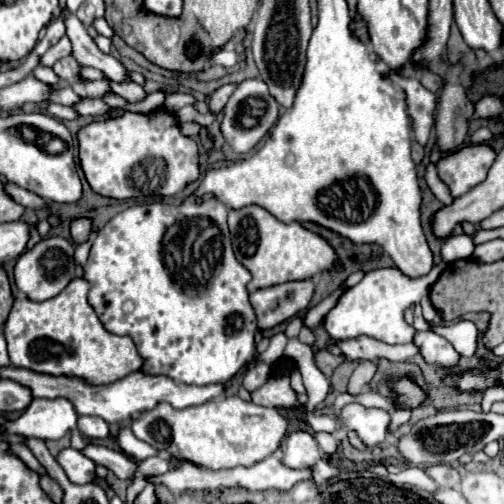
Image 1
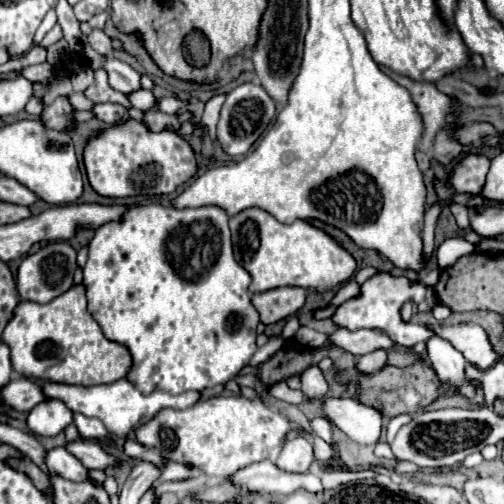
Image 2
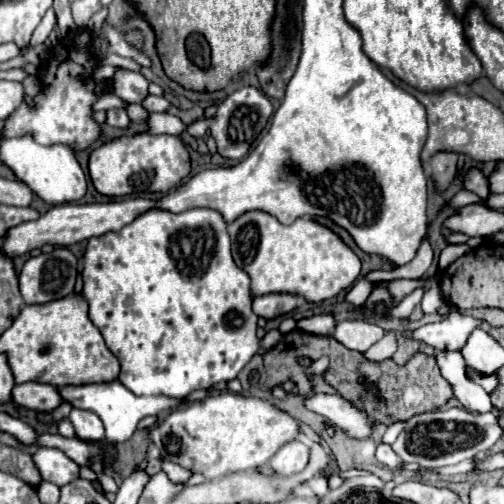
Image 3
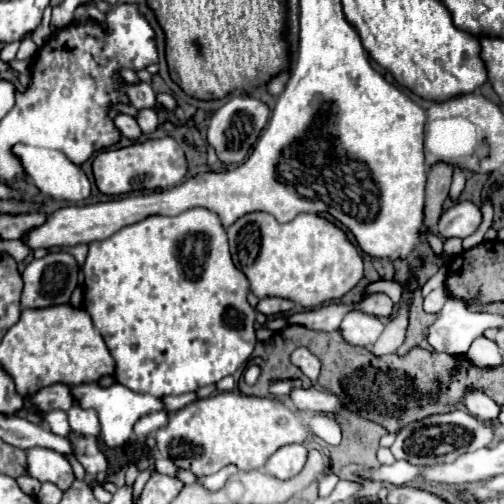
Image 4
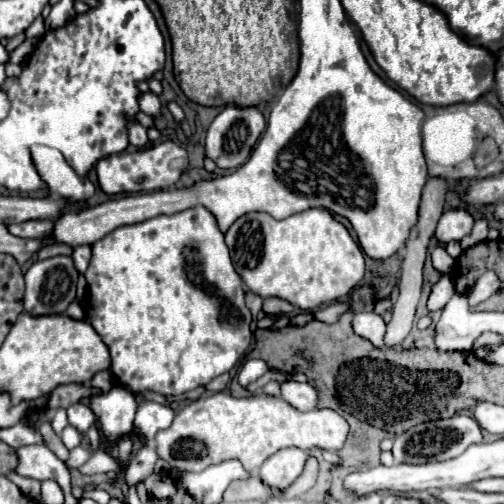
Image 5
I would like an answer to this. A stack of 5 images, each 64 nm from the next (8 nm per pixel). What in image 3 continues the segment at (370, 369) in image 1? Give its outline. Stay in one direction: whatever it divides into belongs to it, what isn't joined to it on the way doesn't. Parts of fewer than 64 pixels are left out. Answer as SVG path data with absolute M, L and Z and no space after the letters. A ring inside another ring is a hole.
M388 330L374 346L370 346L366 350L366 358L372 362L382 362L386 358L390 358L398 348L398 336L394 330Z

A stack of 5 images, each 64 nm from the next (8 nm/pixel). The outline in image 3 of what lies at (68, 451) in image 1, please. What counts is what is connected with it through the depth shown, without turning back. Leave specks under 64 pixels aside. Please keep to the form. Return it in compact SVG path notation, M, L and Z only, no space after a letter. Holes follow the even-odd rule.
M38 448L32 454L32 460L40 472L40 478L54 482L56 486L64 486L66 482L78 478L78 464L56 448Z

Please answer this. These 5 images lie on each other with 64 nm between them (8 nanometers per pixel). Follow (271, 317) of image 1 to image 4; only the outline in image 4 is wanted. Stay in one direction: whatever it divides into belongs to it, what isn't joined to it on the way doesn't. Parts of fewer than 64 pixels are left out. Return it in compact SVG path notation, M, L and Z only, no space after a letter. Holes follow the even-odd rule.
M264 298L260 300L260 304L256 306L258 312L272 316L272 314L280 314L280 312L288 312L290 308L294 308L294 302L290 300L282 300L282 298Z

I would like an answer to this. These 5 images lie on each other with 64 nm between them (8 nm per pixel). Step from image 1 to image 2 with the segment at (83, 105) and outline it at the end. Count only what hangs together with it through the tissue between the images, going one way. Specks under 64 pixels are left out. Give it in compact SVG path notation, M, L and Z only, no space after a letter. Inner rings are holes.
M96 104L94 112L96 112L96 116L98 116L100 120L104 120L108 126L120 124L120 122L126 118L126 110L124 110L120 104Z

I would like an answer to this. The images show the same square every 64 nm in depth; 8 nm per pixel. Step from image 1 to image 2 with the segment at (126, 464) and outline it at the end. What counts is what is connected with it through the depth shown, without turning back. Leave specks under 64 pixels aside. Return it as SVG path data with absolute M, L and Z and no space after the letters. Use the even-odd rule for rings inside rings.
M76 440L76 442L66 442L64 446L72 456L76 456L84 468L106 468L110 464L116 464L116 458L106 454L96 442L88 442L88 440Z

